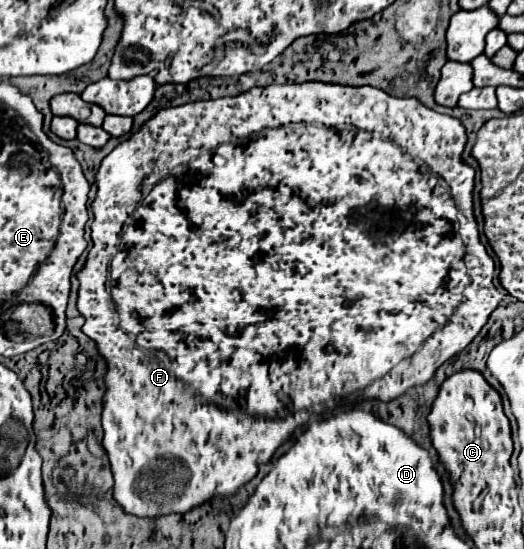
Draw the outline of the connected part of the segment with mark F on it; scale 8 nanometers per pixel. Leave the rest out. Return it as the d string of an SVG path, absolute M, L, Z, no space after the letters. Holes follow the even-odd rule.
M290 83L254 87L236 97L162 109L146 121L138 133L106 155L96 175L98 193L92 203L94 247L88 253L84 269L78 273L78 311L86 317L82 331L96 341L98 351L108 363L102 445L108 453L116 481L114 499L124 513L136 517L186 513L214 495L234 495L258 473L258 465L268 463L274 451L302 423L300 415L314 405L314 399L372 397L392 401L408 387L424 385L444 361L460 353L480 333L490 313L502 301L502 293L494 285L494 261L478 241L478 229L472 215L474 169L460 159L464 145L466 131L458 119L436 113L420 105L416 99L390 97L376 87ZM258 391L272 391L266 393L266 403L260 399Z

